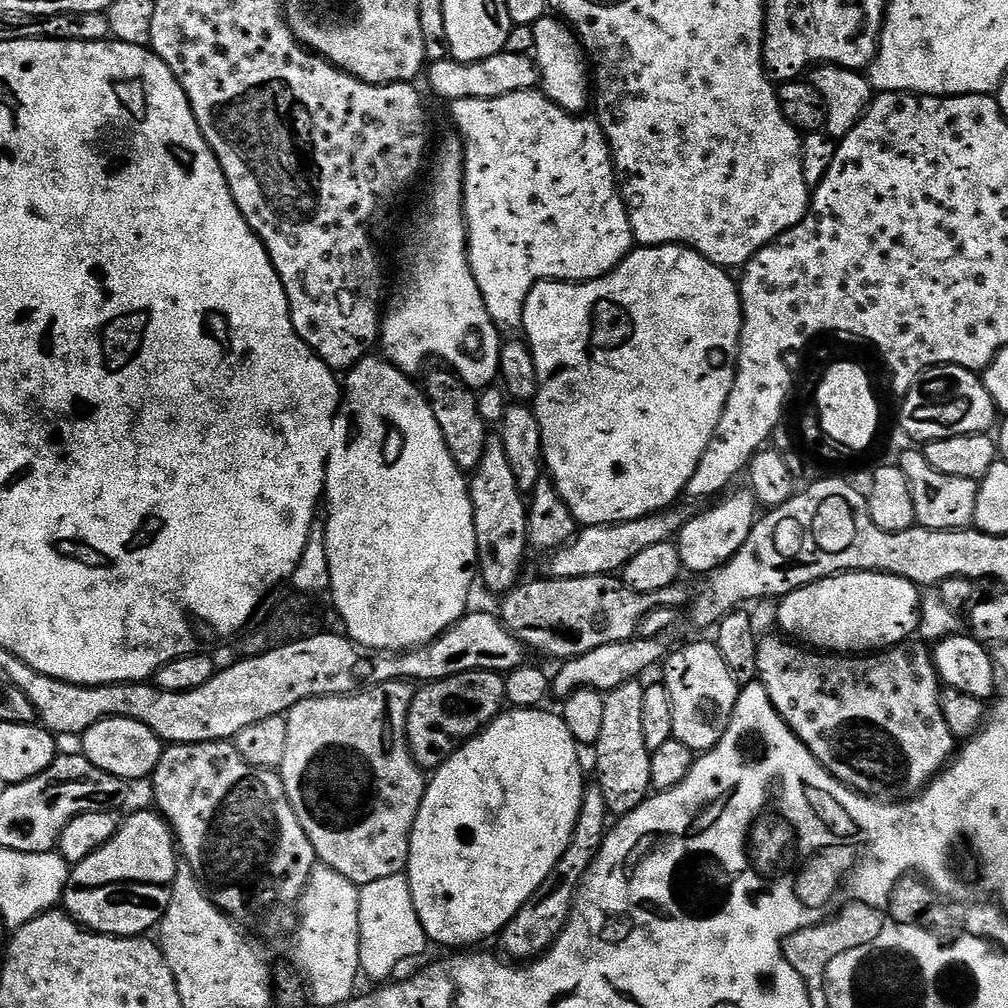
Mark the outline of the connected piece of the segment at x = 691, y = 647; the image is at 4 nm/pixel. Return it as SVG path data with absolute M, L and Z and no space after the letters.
M715 643L688 644L675 652L676 649L662 664L662 683L670 694L670 706L674 710L672 735L678 742L690 746L692 752L703 754L718 746L722 734L726 734L741 685L734 682L734 674L722 662Z

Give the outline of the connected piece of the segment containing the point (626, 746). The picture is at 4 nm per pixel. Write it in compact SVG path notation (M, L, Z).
M631 680L607 693L604 698L606 710L602 717L602 734L598 734L598 742L594 746L594 752L596 752L596 776L594 776L594 780L600 785L602 798L606 798L609 813L616 818L632 812L643 800L647 800L652 787L650 782L650 758L652 754L646 750L642 738L642 694L644 690L645 685L640 680Z

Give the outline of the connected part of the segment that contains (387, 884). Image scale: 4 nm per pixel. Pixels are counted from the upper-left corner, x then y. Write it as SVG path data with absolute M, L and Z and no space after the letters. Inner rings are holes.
M401 874L390 878L378 878L378 882L370 882L360 888L360 901L358 902L358 930L360 931L360 970L365 977L369 976L376 982L384 982L388 976L403 960L411 956L420 956L430 941L426 930L422 930L422 922L418 922L418 910L414 910L414 898L410 898L410 886L407 875Z

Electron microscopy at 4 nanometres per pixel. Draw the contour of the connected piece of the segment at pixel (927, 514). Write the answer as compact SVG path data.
M916 446L901 454L898 467L902 474L906 474L906 482L910 482L910 498L914 498L914 514L919 527L939 532L955 532L967 529L975 521L980 489L977 481L954 478L954 474L938 474L938 470L934 470L934 466L926 462L923 451Z

